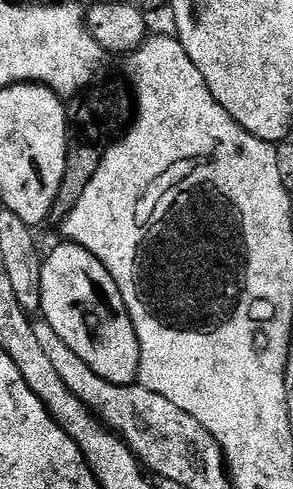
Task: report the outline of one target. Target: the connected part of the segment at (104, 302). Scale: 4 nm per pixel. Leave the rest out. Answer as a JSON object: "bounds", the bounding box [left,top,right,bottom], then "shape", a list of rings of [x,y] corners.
{"bounds":[40,241,139,385],"shape":[[[61,241],[53,252],[44,256],[41,268],[43,269],[43,285],[41,286],[40,314],[49,322],[51,329],[63,337],[66,345],[78,355],[82,361],[87,361],[103,381],[111,381],[115,385],[137,383],[139,373],[139,337],[135,333],[135,325],[127,313],[127,305],[123,301],[123,293],[119,293],[119,285],[115,285],[115,277],[107,273],[103,261],[78,243]]]}

